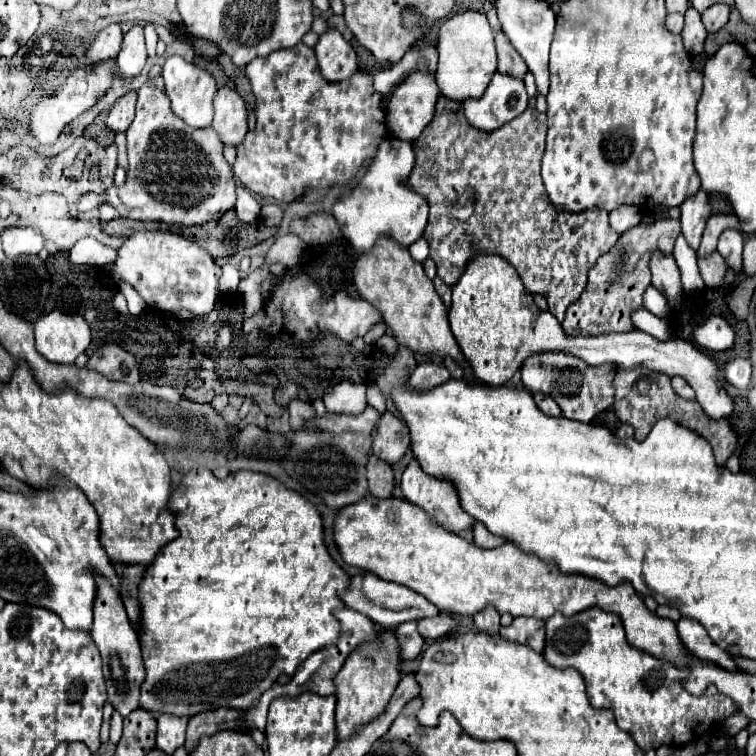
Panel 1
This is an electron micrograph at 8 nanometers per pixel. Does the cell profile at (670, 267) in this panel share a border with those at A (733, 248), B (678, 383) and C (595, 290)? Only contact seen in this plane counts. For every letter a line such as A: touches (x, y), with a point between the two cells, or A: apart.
A: apart
B: apart
C: touches (649, 259)

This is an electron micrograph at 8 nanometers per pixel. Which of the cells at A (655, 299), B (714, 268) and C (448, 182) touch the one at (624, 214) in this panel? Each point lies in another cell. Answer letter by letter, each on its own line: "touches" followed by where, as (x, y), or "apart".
A: apart
B: apart
C: touches (611, 225)

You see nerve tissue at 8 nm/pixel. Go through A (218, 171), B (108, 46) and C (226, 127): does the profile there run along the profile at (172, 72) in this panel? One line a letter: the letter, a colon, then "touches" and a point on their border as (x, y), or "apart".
A: touches (180, 117)
B: apart
C: touches (213, 106)

